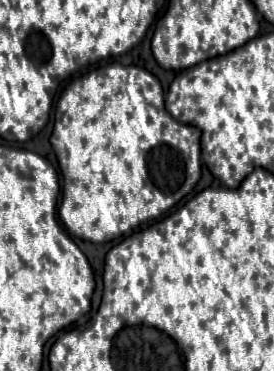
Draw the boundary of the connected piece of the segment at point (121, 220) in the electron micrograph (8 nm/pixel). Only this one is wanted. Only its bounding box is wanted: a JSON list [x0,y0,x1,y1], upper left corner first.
[51,63,201,243]

